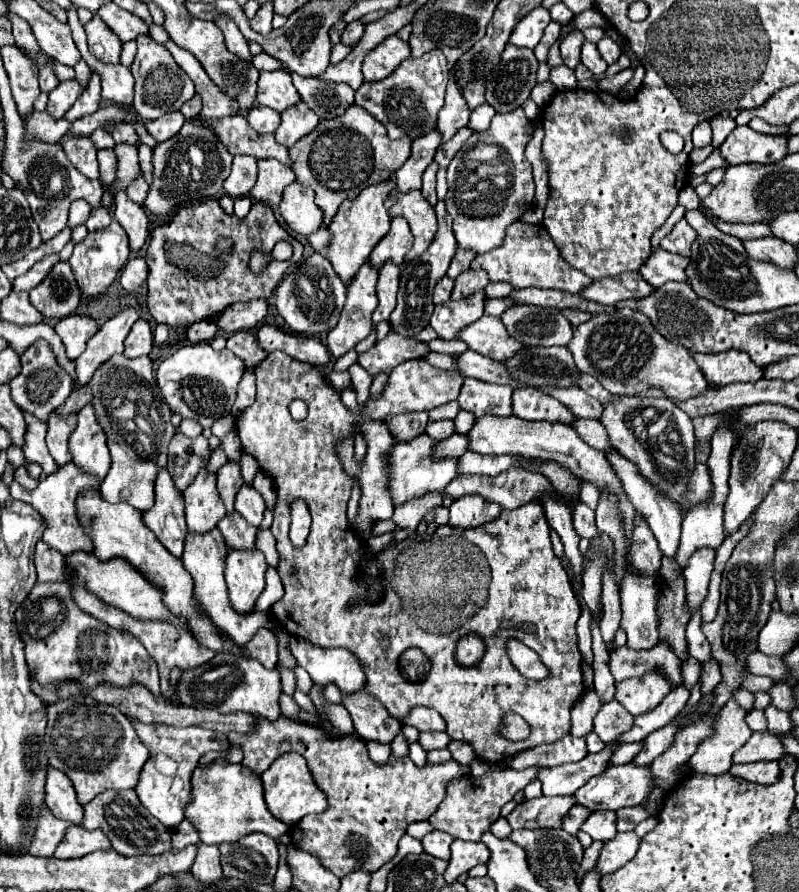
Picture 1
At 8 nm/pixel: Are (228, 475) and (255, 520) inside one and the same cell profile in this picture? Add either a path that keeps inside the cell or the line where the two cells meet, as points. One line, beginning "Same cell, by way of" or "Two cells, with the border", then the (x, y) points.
Two cells, with the border (234, 511), (235, 498), (237, 497), (239, 490), (242, 487), (244, 487), (246, 483)

